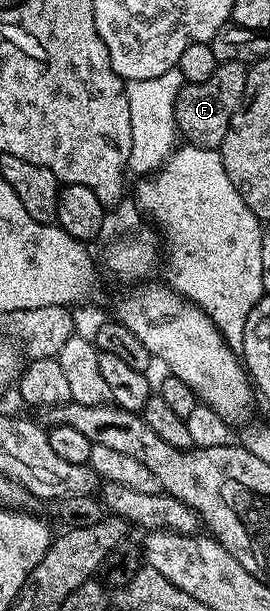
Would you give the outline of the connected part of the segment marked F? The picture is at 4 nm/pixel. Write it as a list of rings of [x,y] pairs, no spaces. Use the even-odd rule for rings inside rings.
[[[220,62],[209,80],[184,84],[175,105],[175,125],[184,143],[206,150],[219,149],[237,108],[243,105],[247,71],[242,62]]]

